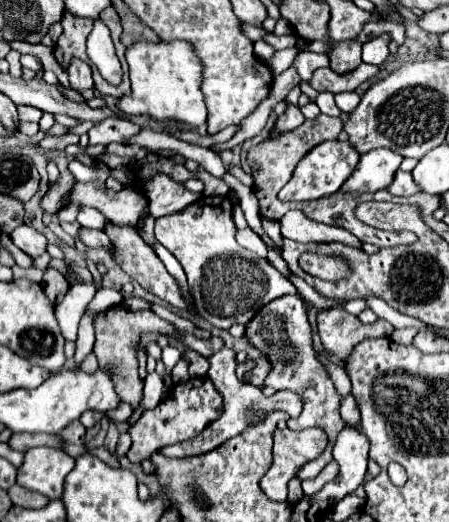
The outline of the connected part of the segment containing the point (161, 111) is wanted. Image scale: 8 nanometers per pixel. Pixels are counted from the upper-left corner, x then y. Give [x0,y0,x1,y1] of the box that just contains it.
[118,42,206,128]

